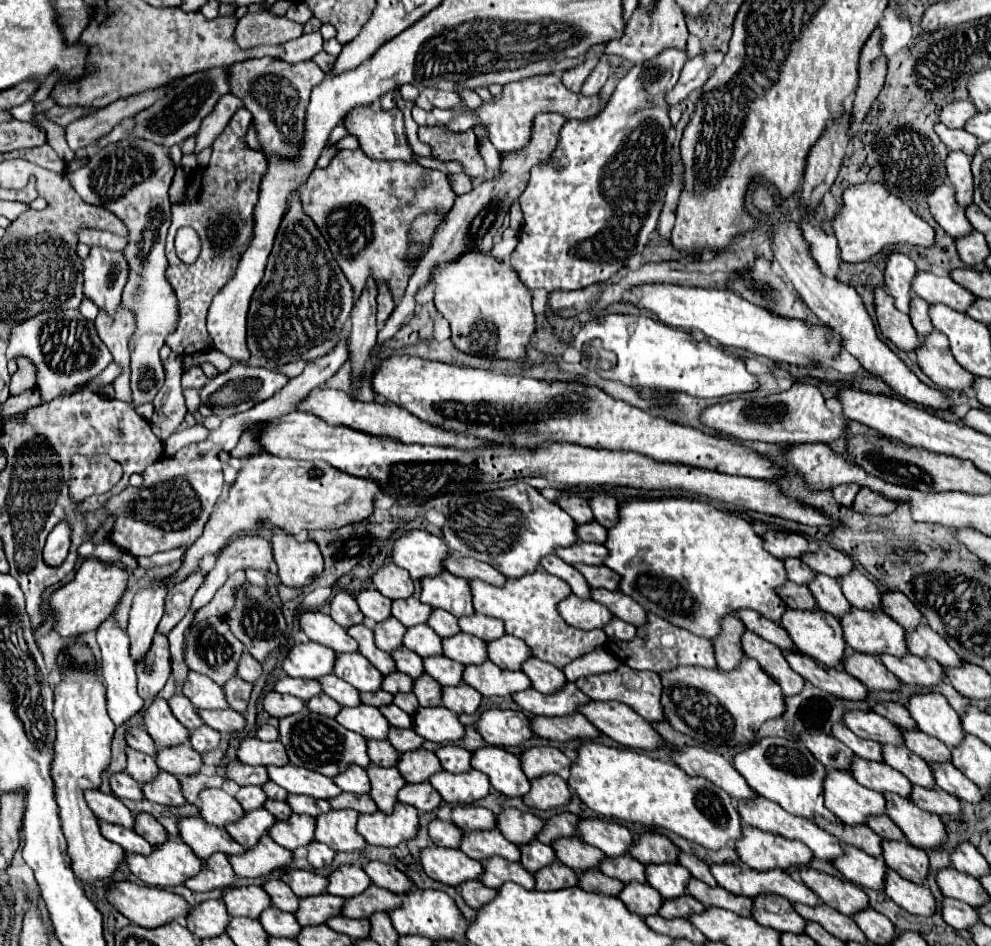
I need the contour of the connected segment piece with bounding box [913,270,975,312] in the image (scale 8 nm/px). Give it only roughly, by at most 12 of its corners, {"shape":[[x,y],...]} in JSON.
{"shape":[[919,270],[913,292],[929,304],[965,312],[975,300],[949,276]]}

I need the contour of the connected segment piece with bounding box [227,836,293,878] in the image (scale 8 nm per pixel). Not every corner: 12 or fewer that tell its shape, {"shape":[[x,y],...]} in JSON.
{"shape":[[269,836],[227,856],[233,872],[259,878],[291,864],[293,854]]}

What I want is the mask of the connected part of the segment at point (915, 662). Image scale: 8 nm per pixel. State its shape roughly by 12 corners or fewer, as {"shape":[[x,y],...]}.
{"shape":[[913,654],[879,660],[905,684],[927,688],[943,666]]}

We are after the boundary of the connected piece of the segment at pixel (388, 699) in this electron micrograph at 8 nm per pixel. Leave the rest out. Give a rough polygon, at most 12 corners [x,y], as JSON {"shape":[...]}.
{"shape":[[361,692],[361,702],[379,708],[391,704],[393,694]]}

